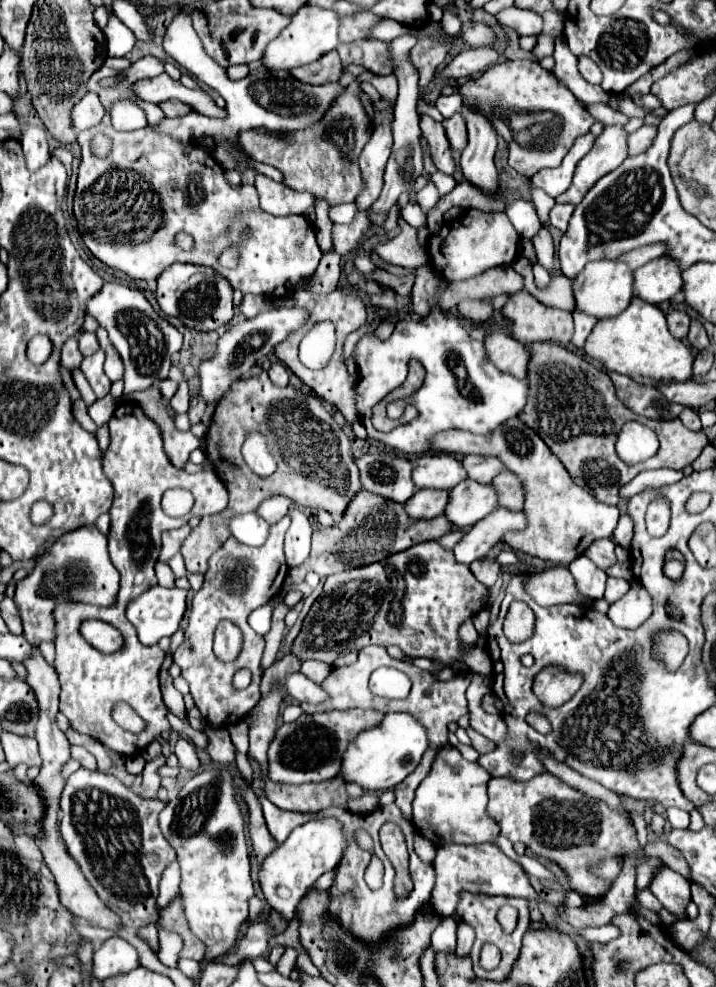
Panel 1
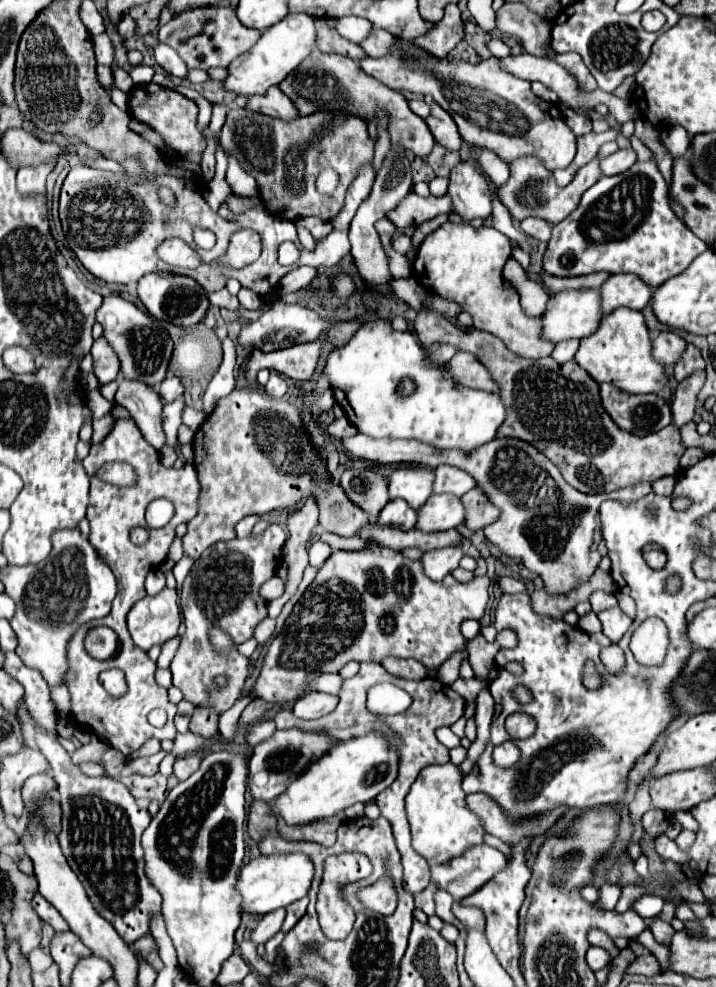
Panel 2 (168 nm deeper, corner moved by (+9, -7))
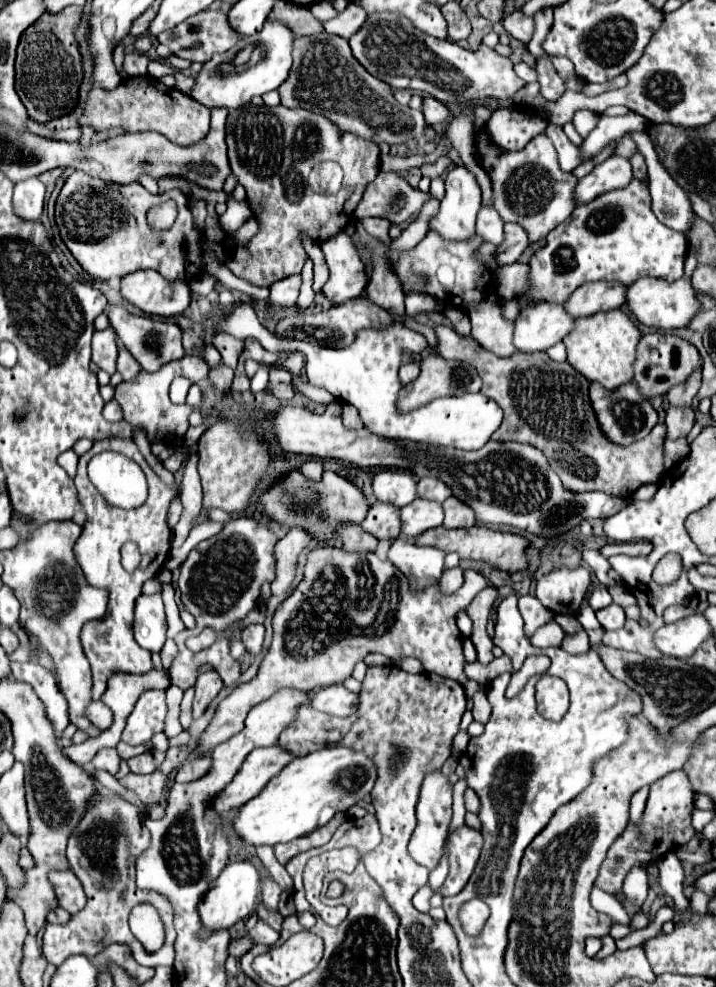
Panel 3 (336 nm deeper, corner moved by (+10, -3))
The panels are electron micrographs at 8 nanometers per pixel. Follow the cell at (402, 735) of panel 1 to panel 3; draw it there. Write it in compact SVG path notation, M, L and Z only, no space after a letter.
M325 747L305 757L295 757L265 785L261 795L245 803L233 819L233 829L245 845L279 845L297 837L309 835L317 827L329 823L337 811L347 811L351 805L371 793L377 773L373 761L359 751L347 747Z

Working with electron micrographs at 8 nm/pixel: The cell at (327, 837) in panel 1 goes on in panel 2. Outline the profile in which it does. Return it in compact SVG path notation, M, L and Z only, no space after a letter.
M276 853L260 855L246 863L238 873L238 889L242 893L242 912L264 915L285 908L308 895L314 879L314 863L304 853Z

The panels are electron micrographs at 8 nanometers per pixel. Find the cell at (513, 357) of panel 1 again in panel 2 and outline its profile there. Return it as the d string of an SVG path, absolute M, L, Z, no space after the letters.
M458 351L448 361L448 367L462 385L492 391L492 393L498 391L498 383L494 383L494 379L490 379L490 371L486 371L486 367L482 367L482 363L478 363L478 359L474 359L474 355L470 355L466 351Z

